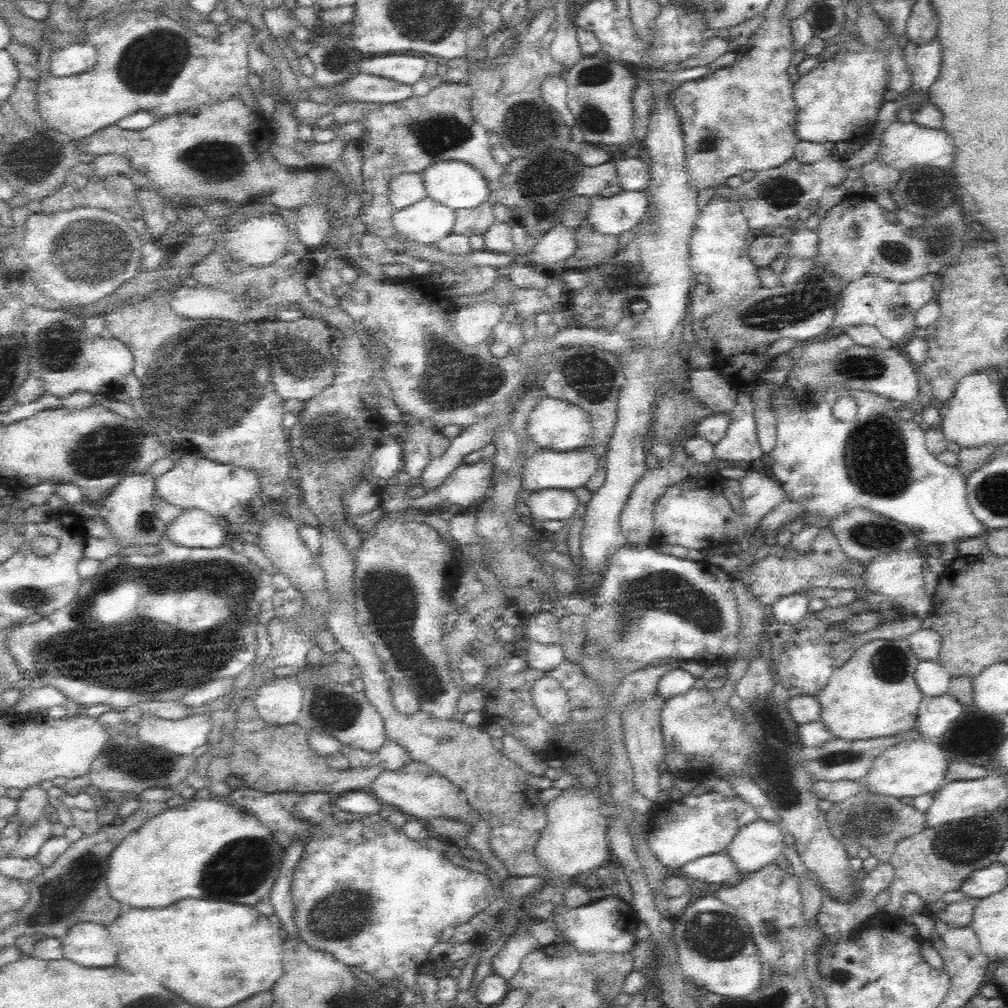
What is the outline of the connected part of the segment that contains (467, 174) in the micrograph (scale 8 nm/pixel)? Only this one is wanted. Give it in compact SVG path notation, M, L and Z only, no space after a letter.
M434 162L424 172L424 188L428 198L456 210L472 210L488 202L488 180L466 162Z

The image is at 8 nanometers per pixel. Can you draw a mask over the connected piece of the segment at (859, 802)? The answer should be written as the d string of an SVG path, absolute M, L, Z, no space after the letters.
M864 788L862 792L836 802L832 806L830 812L826 812L824 816L830 834L842 844L848 846L852 842L856 842L860 848L868 848L872 852L872 856L876 856L880 860L880 864L888 864L896 846L904 840L904 838L912 838L916 834L920 834L922 830L926 830L926 812L918 812L912 804L904 804L898 798L888 798L884 794L876 794L870 792L868 788Z

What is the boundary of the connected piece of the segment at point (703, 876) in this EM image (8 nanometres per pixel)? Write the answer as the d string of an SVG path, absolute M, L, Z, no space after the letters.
M726 852L696 858L696 860L688 862L688 864L684 864L682 872L686 874L686 878L700 880L700 882L710 882L710 884L714 884L714 882L722 884L728 878L740 876L740 874L736 874L738 870L736 870L734 862L730 860L730 856Z

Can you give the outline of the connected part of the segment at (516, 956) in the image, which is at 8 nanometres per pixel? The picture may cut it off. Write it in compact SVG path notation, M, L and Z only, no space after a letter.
M522 932L518 936L512 936L508 944L492 958L492 976L500 976L506 982L520 970L522 960L532 952L538 950L538 942L530 936L530 932Z

